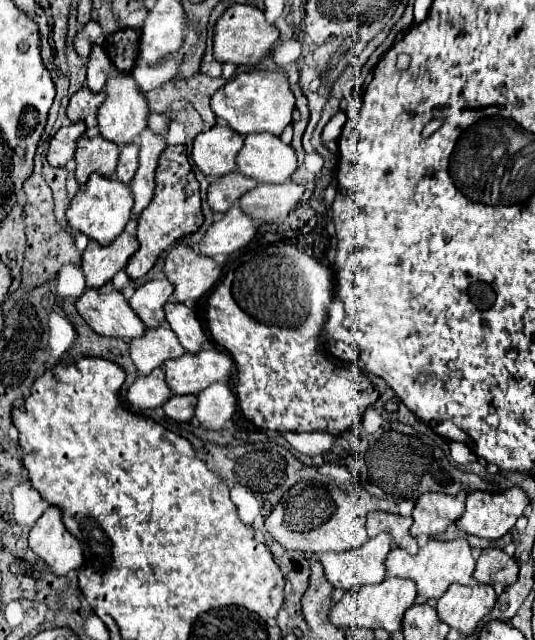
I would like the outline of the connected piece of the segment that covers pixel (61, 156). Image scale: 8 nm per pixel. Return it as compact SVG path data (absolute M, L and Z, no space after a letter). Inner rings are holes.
M83 121L61 127L49 143L47 163L51 167L65 167L65 163L69 159L73 159L73 153L77 149L77 141L83 137L83 133L85 133L85 123Z

